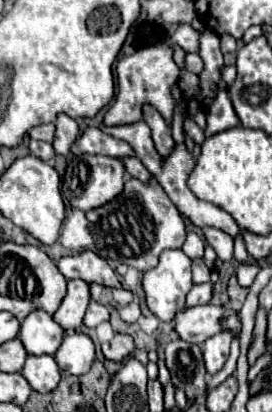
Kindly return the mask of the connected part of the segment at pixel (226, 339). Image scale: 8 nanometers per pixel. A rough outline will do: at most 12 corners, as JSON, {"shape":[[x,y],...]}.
{"shape":[[219,333],[203,343],[209,375],[223,369],[229,357],[231,333]]}

